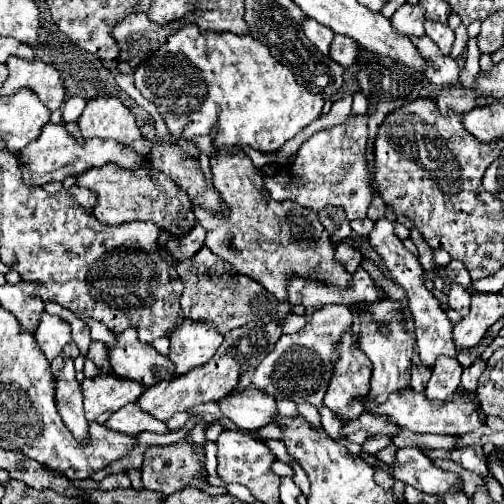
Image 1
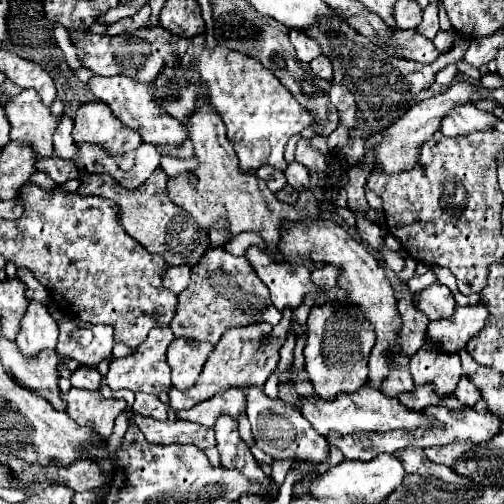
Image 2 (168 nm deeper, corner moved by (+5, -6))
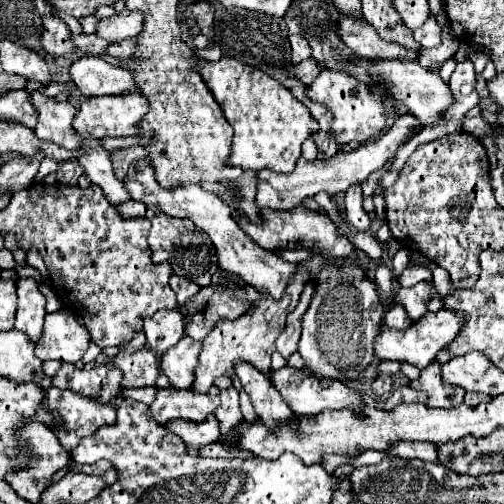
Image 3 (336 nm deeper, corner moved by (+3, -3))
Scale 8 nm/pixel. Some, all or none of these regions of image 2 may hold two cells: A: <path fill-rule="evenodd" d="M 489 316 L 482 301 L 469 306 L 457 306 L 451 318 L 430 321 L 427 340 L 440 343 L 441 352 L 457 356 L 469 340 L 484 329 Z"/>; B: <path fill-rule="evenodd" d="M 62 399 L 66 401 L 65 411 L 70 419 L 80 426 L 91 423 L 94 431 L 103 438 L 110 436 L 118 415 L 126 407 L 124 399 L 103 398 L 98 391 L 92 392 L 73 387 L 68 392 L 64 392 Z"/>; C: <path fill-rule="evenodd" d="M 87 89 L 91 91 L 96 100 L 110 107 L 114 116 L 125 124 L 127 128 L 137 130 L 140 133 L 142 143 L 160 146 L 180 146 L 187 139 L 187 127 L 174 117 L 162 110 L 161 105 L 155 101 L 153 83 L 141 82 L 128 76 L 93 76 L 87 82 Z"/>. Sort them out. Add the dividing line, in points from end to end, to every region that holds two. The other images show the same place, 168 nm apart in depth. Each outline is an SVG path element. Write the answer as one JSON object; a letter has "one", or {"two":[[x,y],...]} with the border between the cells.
{"A":"one","B":"one","C":"one"}

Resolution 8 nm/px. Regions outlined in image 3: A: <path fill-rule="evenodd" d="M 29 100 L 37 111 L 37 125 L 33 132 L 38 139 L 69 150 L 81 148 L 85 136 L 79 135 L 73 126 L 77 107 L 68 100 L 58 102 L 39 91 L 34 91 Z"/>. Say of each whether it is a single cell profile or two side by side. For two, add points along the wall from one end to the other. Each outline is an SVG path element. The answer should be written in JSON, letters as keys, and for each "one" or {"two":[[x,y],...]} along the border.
{"A":"one"}

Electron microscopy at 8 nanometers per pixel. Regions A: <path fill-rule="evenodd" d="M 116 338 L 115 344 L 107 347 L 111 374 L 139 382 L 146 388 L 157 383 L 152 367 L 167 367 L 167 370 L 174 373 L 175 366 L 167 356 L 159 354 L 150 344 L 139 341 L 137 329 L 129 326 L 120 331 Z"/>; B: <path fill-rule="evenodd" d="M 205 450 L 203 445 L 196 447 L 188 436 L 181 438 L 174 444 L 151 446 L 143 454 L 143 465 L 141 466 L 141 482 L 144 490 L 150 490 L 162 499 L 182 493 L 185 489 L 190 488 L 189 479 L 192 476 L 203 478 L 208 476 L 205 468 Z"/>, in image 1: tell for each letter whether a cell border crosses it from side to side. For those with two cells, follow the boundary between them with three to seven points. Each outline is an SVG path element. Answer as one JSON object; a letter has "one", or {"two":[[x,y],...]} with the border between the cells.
{"A":"one","B":"one"}

